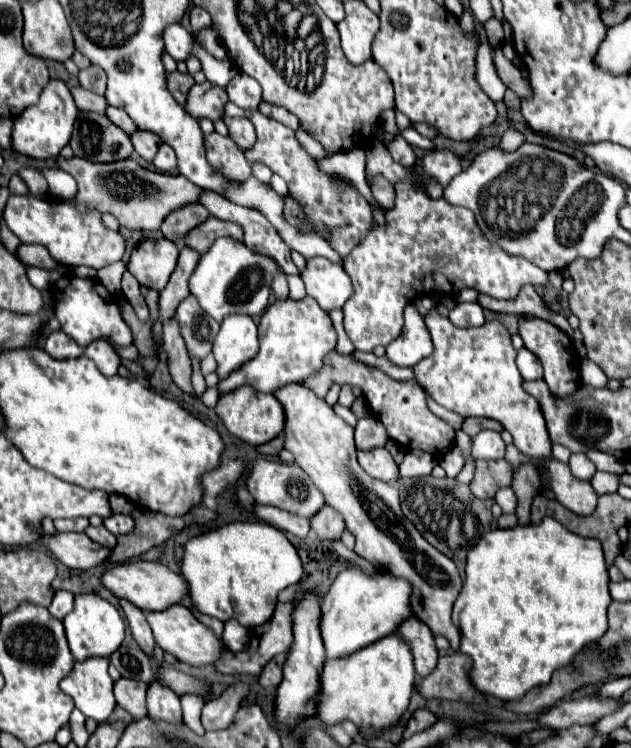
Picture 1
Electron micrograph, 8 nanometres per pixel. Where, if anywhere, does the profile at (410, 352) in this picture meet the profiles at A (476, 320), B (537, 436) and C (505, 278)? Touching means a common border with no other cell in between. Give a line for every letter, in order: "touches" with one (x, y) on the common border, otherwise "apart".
A: apart
B: touches (431, 341)
C: touches (402, 325)

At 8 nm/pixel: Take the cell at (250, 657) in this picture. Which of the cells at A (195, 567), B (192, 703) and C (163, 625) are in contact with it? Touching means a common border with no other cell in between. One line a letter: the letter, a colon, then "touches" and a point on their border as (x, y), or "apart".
A: touches (267, 620)
B: apart
C: touches (219, 654)

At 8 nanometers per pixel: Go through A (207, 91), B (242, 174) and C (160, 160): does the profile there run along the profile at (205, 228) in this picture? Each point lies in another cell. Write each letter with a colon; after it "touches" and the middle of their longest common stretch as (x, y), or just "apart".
A: apart
B: apart
C: apart

